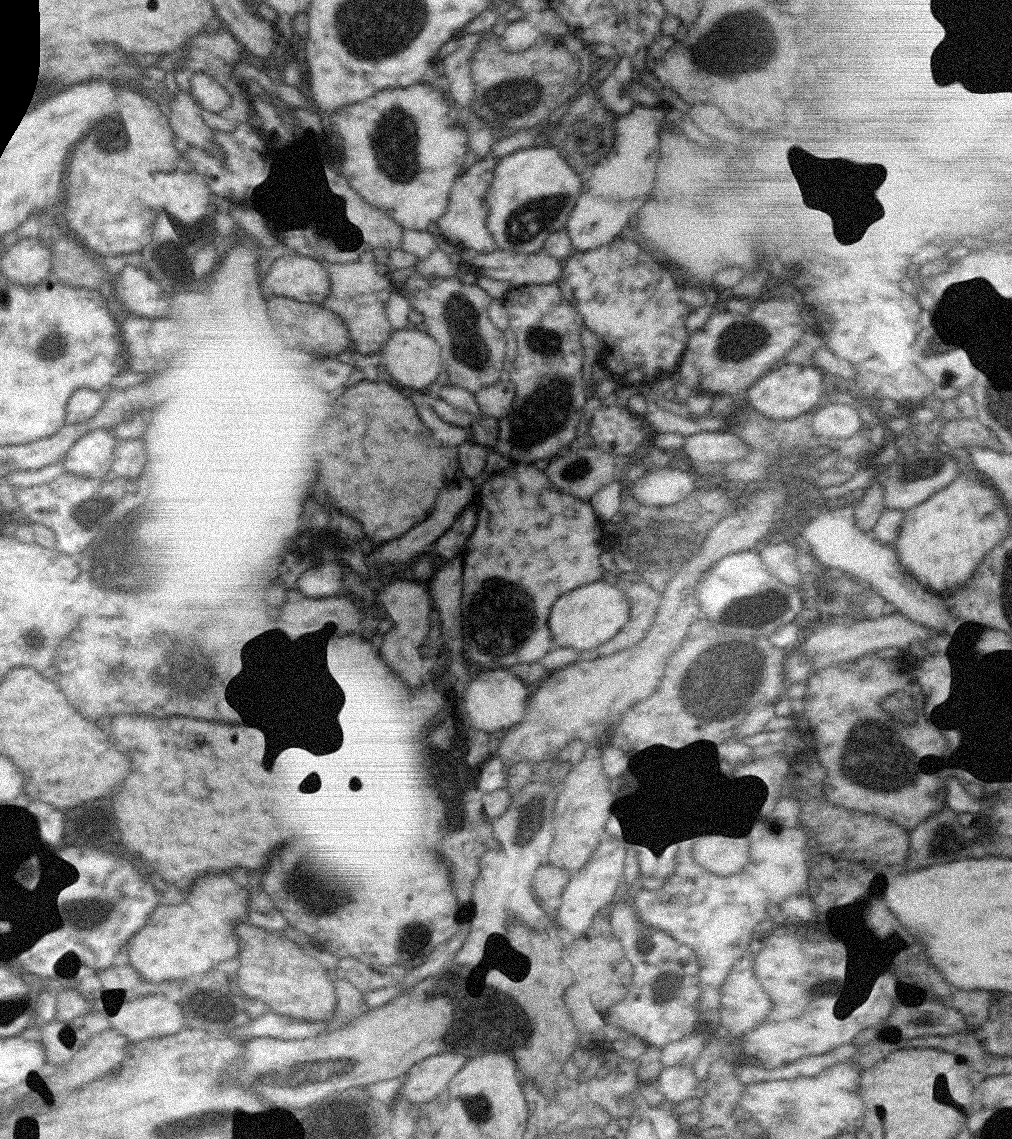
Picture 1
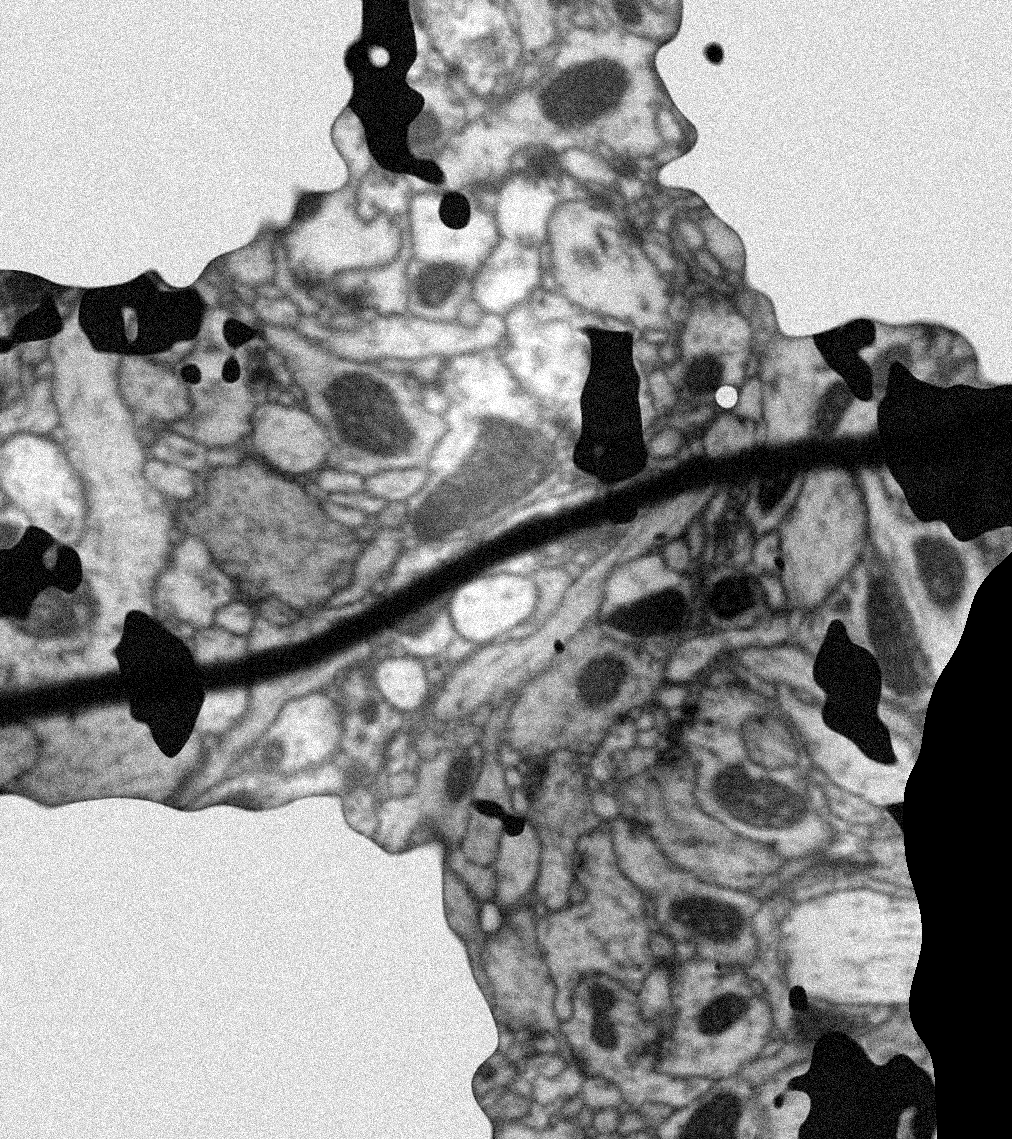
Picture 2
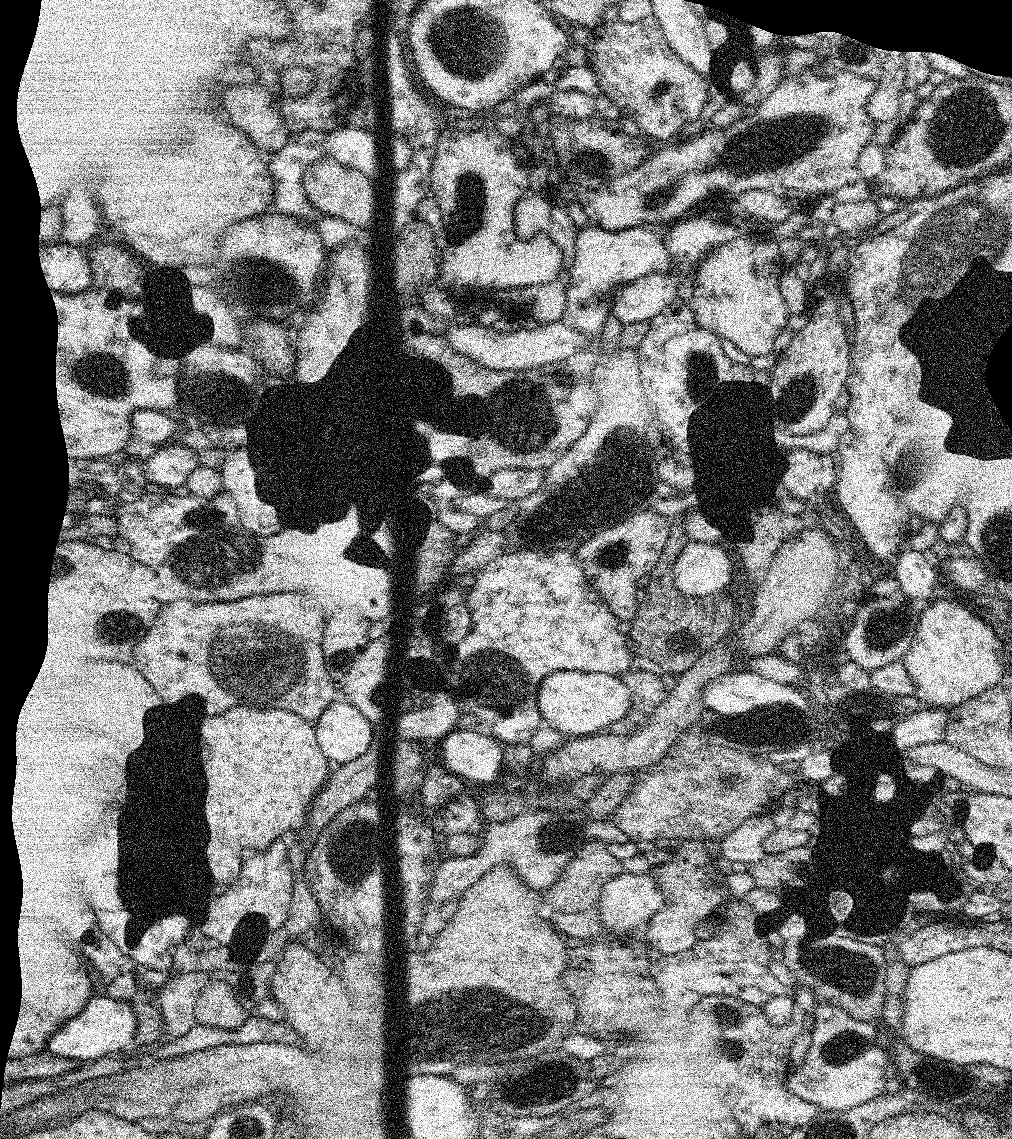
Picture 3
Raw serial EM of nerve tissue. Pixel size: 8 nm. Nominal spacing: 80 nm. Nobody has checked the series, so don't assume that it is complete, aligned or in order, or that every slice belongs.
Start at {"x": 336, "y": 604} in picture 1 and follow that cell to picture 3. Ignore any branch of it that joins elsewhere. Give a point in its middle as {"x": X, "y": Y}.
{"x": 345, "y": 635}

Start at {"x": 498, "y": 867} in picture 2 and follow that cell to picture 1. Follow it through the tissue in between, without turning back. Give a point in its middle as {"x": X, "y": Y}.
{"x": 594, "y": 887}

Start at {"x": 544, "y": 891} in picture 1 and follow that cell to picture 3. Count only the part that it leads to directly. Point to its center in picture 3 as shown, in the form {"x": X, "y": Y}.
{"x": 584, "y": 925}

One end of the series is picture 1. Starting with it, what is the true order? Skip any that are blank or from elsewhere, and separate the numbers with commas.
1, 2, 3

